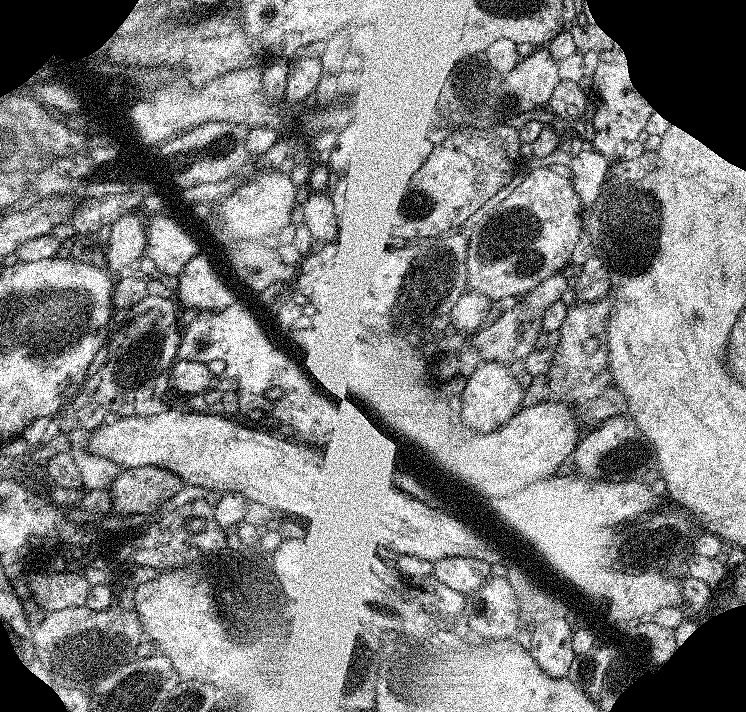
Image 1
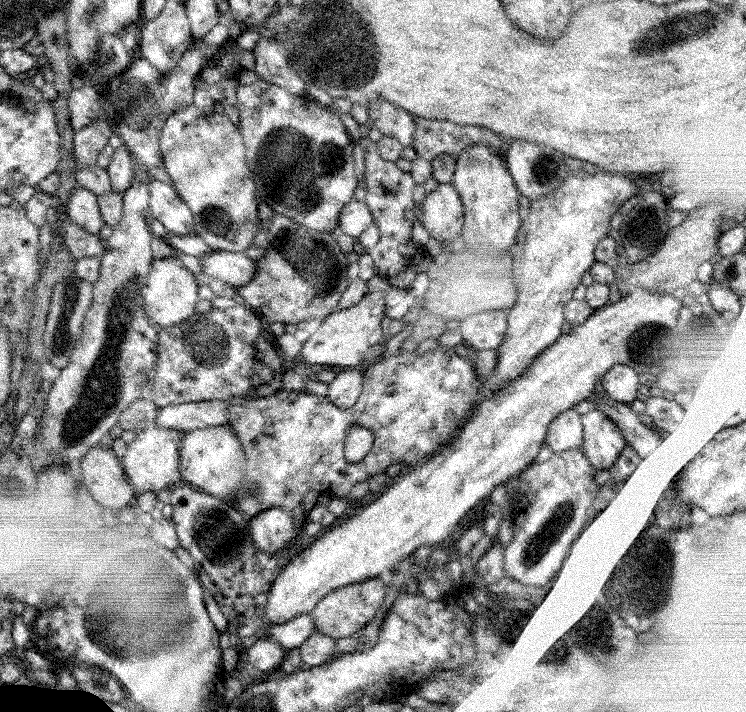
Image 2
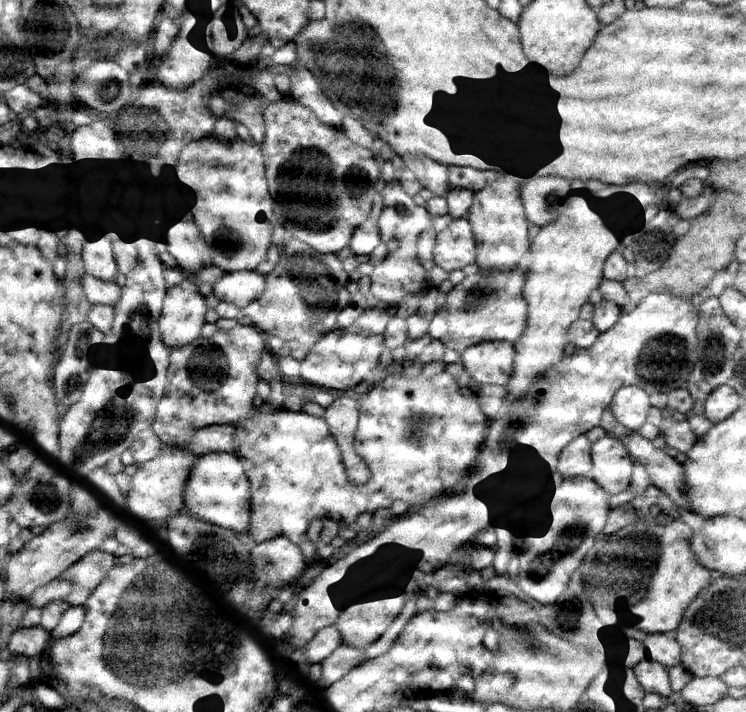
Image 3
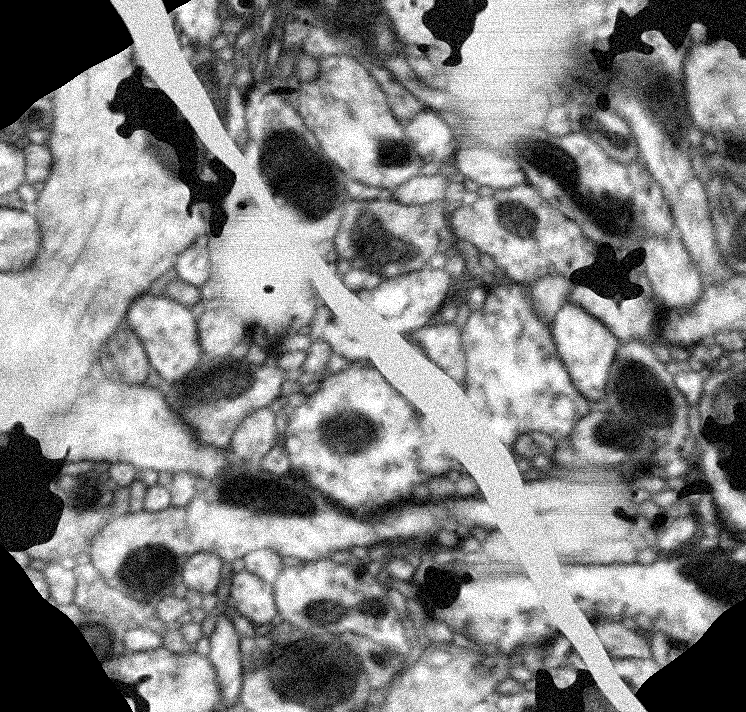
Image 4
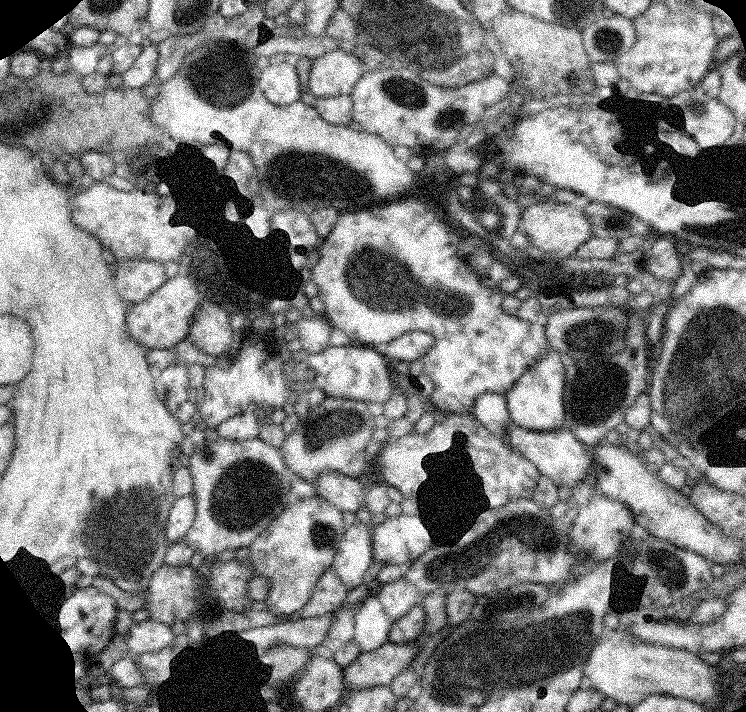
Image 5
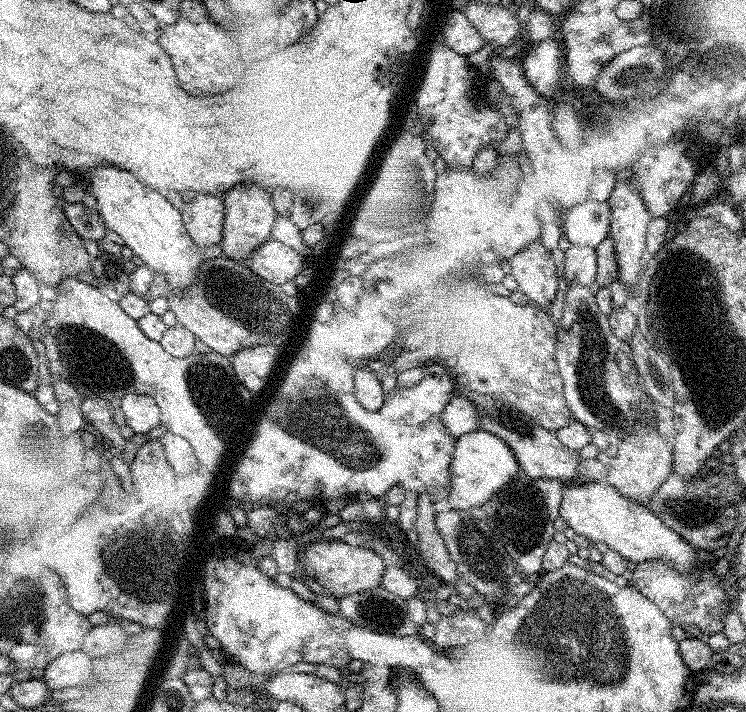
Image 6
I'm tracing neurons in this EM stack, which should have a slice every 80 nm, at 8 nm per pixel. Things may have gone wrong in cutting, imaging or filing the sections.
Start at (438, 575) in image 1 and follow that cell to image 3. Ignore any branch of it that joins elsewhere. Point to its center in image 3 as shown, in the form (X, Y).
(573, 461)

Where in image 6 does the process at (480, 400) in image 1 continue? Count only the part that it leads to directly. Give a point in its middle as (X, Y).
(275, 263)

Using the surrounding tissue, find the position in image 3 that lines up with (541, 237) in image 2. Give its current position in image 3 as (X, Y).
(549, 262)

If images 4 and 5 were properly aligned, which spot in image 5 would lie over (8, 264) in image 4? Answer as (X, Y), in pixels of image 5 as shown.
(9, 323)

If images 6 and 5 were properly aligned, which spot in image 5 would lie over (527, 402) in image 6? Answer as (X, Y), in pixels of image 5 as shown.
(505, 464)

